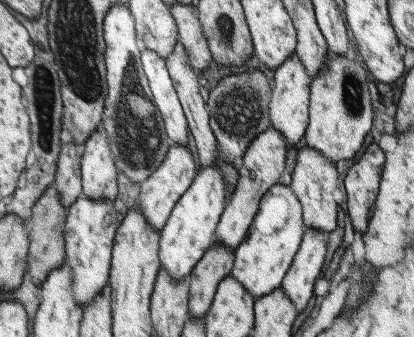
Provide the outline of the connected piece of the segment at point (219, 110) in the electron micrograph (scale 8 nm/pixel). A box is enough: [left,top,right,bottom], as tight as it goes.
[208,70,275,166]

